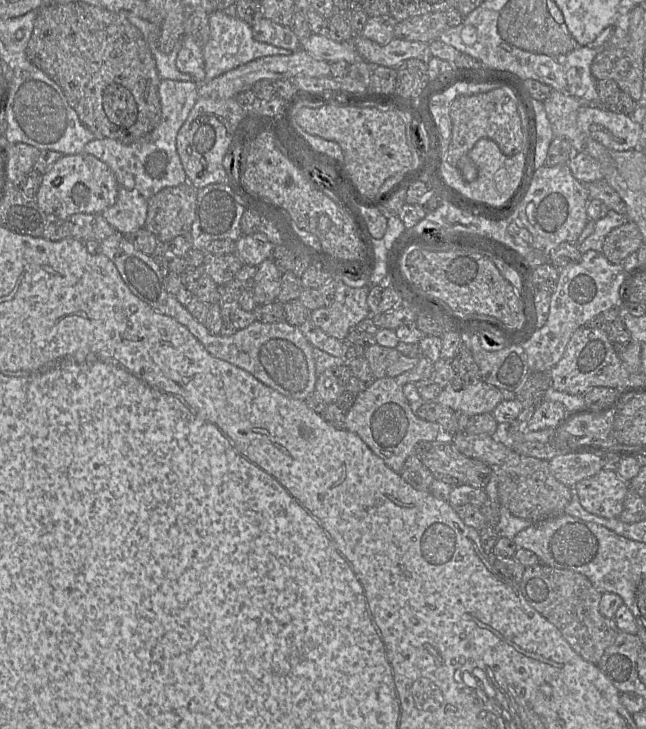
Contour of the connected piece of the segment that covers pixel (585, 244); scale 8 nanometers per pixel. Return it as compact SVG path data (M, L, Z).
M613 210L599 220L588 219L582 233L575 243L581 254L589 250L601 252L606 235L614 228L625 224L629 219L626 215Z

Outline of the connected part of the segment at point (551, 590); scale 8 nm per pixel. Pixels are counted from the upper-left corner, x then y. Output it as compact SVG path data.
M538 563L525 568L519 586L528 604L559 630L569 646L584 660L597 665L619 630L613 618L600 613L602 594L592 583L580 573Z

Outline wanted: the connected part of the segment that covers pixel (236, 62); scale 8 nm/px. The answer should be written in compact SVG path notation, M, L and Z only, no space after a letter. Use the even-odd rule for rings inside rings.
M231 4L223 10L208 15L210 35L203 48L206 80L211 80L252 60L272 55L291 53L280 47L259 42L254 39L251 25L236 16L236 5Z

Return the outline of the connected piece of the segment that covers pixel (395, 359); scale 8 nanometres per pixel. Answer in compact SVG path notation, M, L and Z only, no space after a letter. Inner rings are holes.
M377 343L364 349L374 379L396 377L413 369L419 358L402 355L396 348L383 347Z

